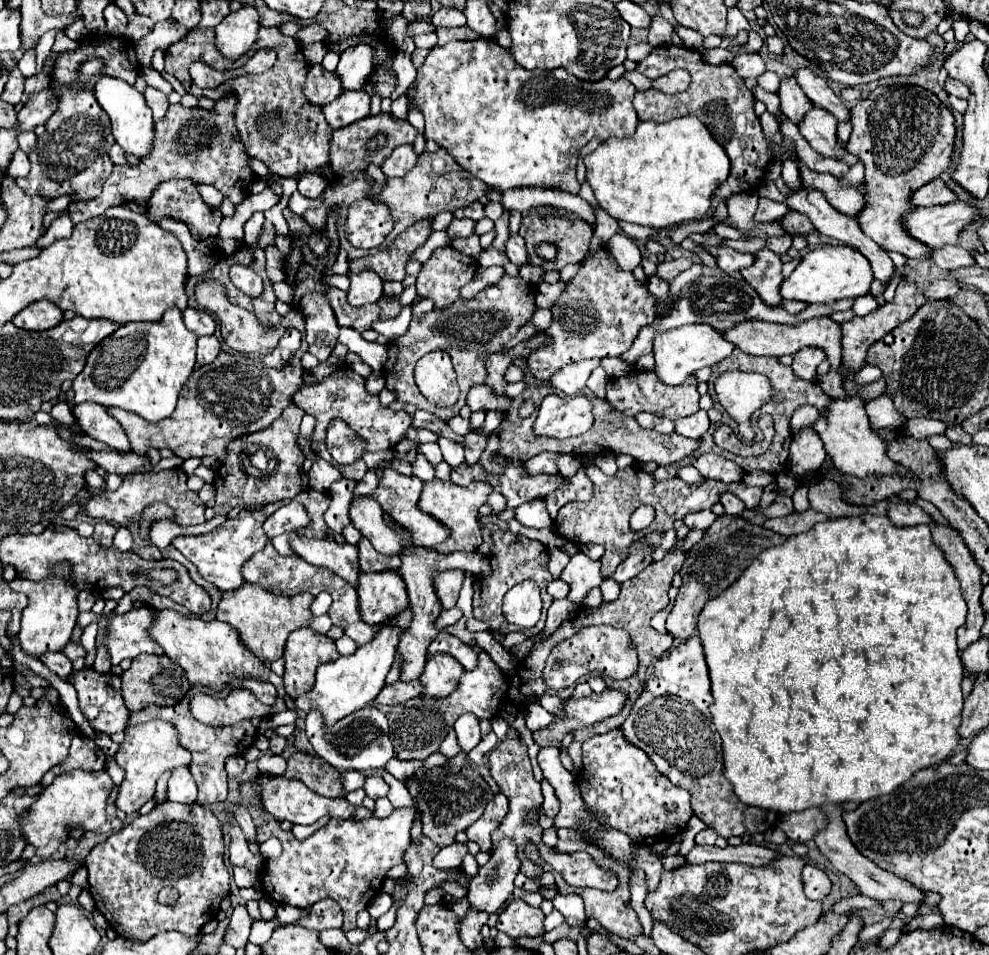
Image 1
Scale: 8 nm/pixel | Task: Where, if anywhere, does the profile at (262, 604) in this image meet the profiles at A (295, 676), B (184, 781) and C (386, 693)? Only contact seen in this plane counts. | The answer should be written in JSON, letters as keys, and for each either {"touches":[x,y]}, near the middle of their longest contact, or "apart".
{"A":{"touches":[288,637]},"B":"apart","C":"apart"}

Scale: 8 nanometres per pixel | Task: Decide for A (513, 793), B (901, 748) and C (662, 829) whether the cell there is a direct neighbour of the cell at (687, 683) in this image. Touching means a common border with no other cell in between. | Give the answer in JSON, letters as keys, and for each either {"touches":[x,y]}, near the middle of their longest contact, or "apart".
{"A":"apart","B":{"touches":[719,734]},"C":{"touches":[657,770]}}

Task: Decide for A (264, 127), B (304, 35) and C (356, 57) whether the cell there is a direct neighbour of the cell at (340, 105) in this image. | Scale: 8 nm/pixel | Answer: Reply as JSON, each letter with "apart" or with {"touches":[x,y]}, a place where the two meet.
{"A":{"touches":[325,119]},"B":"apart","C":{"touches":[352,90]}}

